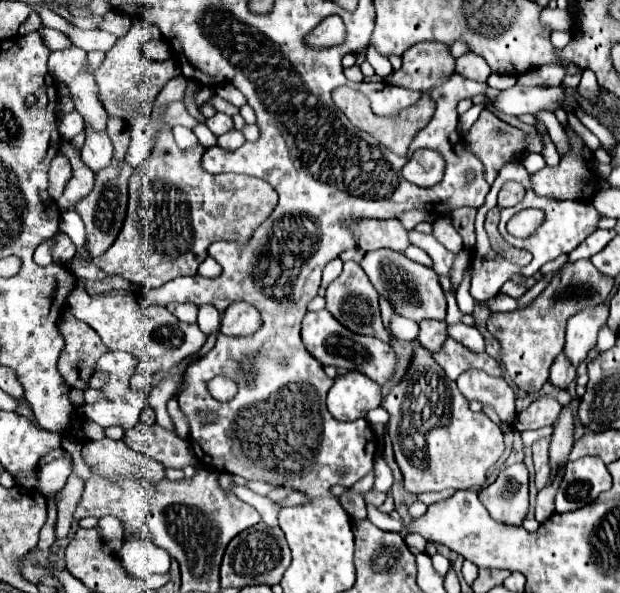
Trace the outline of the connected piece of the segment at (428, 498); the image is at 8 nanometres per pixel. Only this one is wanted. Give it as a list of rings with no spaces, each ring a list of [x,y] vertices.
[[[452,489],[443,490],[443,492],[425,492],[425,494],[419,494],[417,498],[419,498],[419,502],[423,502],[423,504],[431,506],[431,504],[435,504],[435,502],[439,502],[439,500],[445,500],[445,498],[449,498],[449,496],[451,496],[453,493],[454,490]]]

